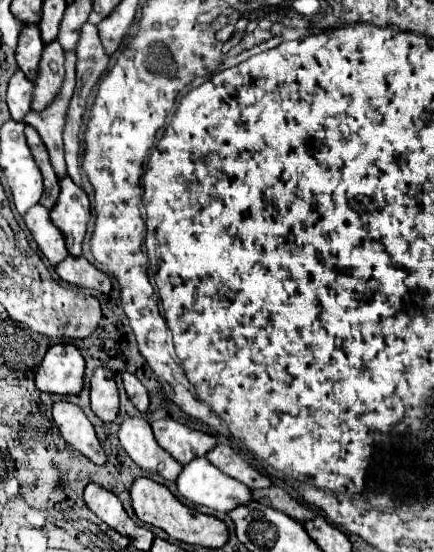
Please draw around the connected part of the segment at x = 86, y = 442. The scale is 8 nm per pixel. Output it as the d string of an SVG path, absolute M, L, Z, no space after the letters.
M58 400L52 406L52 416L54 416L56 426L60 428L62 438L70 446L74 446L94 464L98 464L98 466L106 464L106 454L104 454L104 448L100 446L100 440L96 438L94 426L90 424L86 414L76 404Z

